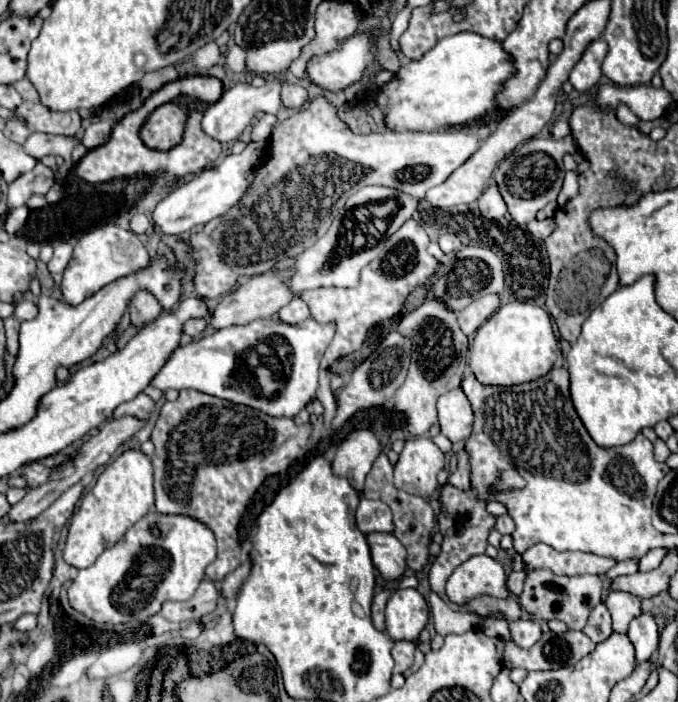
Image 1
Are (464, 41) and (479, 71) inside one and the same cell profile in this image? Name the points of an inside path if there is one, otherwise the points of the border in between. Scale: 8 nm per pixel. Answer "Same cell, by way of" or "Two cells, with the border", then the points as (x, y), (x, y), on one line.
Same cell, by way of (475, 56)

